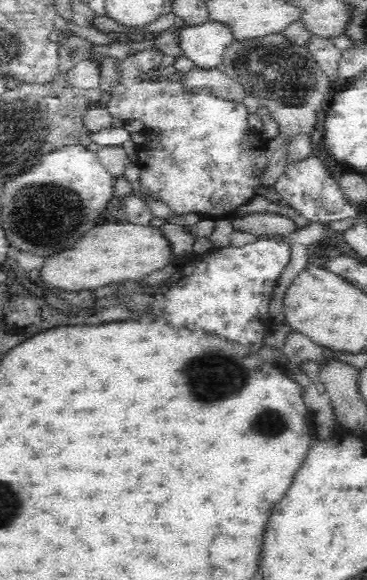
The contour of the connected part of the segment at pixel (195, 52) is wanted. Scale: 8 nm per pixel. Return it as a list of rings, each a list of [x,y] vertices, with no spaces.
[[[209,20],[198,26],[183,26],[180,47],[195,66],[210,70],[221,64],[223,53],[235,43],[235,34],[222,21]]]

